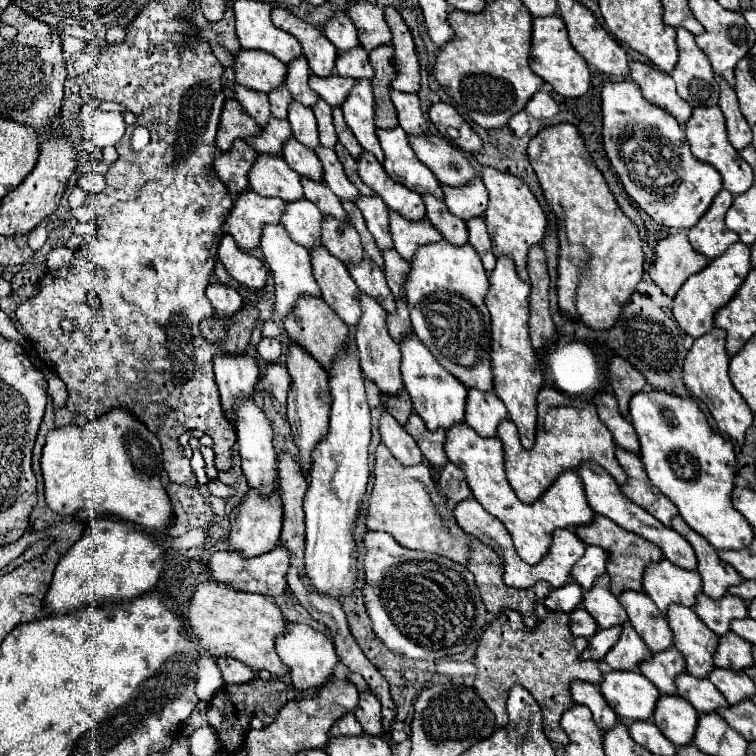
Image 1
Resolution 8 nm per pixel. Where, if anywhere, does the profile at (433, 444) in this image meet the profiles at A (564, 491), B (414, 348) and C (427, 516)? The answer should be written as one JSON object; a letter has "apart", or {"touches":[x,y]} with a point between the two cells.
{"A":{"touches":[443,447]},"B":{"touches":[425,425]},"C":{"touches":[429,466]}}

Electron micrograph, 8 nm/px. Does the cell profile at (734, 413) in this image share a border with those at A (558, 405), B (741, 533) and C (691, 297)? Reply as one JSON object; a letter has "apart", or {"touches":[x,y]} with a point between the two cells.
{"A":"apart","B":{"touches":[728,438]},"C":{"touches":[705,333]}}

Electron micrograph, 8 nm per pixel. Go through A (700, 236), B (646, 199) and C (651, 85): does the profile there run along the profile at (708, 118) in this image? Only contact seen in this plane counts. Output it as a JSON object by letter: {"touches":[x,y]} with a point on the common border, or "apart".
{"A":{"touches":[728,191]},"B":{"touches":[700,160]},"C":{"touches":[689,117]}}

